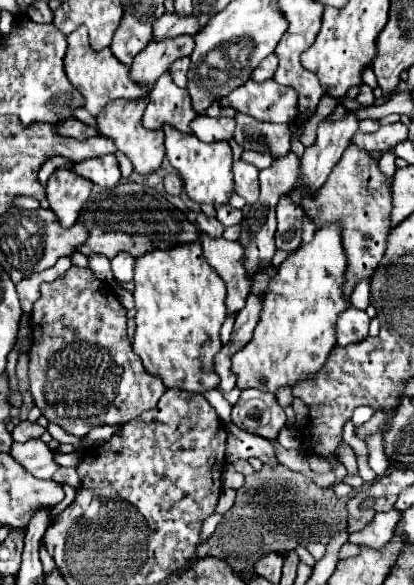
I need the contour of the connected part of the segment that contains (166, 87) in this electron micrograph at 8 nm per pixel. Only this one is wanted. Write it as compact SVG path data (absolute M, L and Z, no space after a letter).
M164 73L150 91L150 101L144 111L144 127L162 129L164 125L172 125L182 133L190 133L188 123L198 113L192 109L192 101L184 89L176 87L172 77Z

